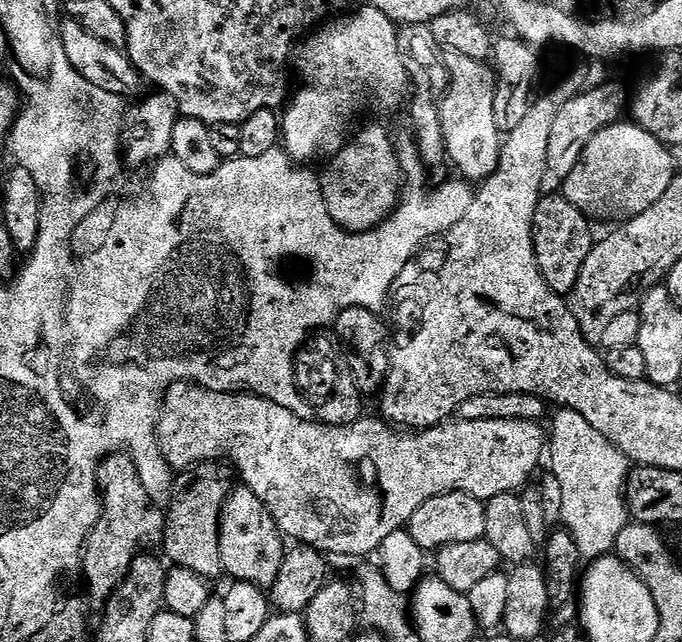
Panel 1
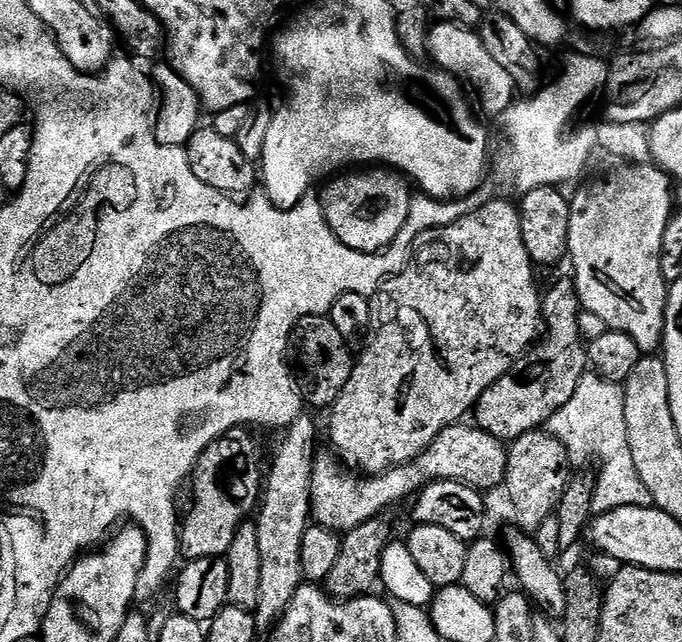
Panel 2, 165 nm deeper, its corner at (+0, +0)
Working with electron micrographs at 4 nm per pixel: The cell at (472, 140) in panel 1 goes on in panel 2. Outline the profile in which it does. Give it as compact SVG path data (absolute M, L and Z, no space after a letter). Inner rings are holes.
M433 23L428 33L426 52L429 57L432 55L436 59L437 69L452 73L467 87L469 84L470 87L476 88L482 103L488 104L491 100L496 100L500 110L508 108L513 103L514 85L510 74L506 74L506 70L502 70L502 66L498 66L498 62L490 58L490 50L482 46L479 35L473 29L464 28L460 24Z

